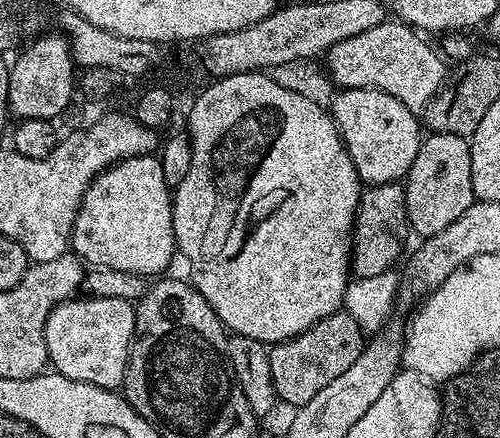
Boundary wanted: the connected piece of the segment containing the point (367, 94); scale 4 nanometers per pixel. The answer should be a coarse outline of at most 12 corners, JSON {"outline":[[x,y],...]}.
{"outline":[[340,89],[330,112],[365,186],[403,182],[422,125],[394,95]]}

